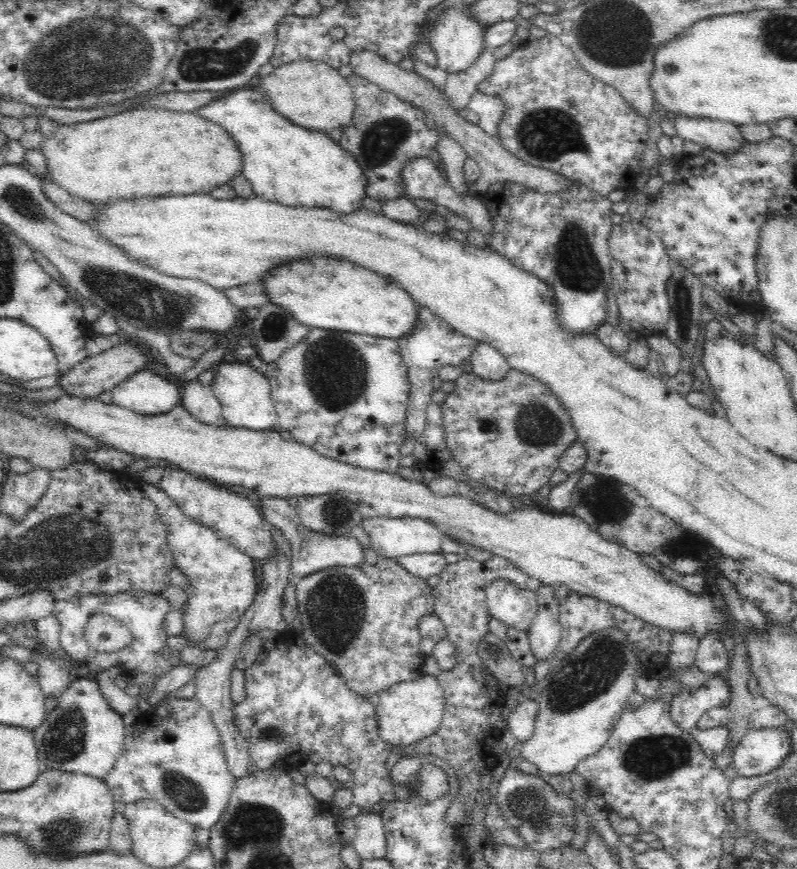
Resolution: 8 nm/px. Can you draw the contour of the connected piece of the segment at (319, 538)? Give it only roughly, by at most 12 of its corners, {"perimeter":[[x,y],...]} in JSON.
{"perimeter":[[260,495],[264,522],[293,553],[293,579],[325,568],[360,566],[355,537],[306,528],[287,498]]}

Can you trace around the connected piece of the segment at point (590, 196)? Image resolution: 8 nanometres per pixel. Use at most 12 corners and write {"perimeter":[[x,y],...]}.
{"perimeter":[[580,181],[484,192],[486,246],[556,291],[560,328],[607,320],[613,202]]}

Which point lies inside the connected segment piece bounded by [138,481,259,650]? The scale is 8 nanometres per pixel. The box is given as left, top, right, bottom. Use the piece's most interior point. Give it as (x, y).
(223, 581)

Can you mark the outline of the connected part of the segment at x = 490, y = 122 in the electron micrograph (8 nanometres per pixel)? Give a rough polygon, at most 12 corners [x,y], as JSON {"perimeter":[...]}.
{"perimeter":[[476,91],[467,108],[478,127],[498,140],[497,126],[507,109],[499,96]]}

